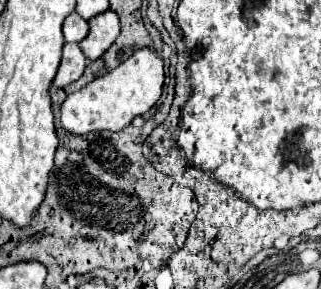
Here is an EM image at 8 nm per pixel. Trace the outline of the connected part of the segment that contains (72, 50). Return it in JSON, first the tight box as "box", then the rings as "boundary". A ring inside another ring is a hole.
{"box":[53,43,85,87],"boundary":[[[65,43],[61,65],[59,65],[57,77],[53,79],[53,85],[65,87],[65,85],[77,81],[83,75],[83,69],[85,69],[85,55],[79,49],[79,45],[77,43]]]}

